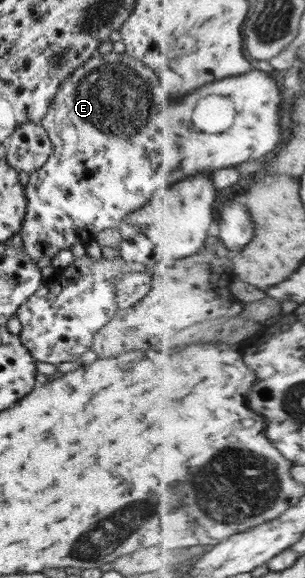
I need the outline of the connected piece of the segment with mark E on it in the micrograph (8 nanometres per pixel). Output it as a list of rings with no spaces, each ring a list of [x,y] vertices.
[[[113,51],[107,54],[96,54],[91,59],[84,61],[83,65],[75,68],[65,81],[61,82],[61,86],[57,88],[54,98],[49,104],[49,109],[45,112],[40,125],[45,130],[47,137],[51,144],[51,153],[45,160],[45,163],[40,168],[35,169],[33,173],[29,173],[28,182],[23,187],[24,196],[26,197],[26,210],[21,227],[19,228],[19,235],[22,239],[23,249],[22,252],[26,253],[31,259],[35,260],[37,267],[42,269],[50,265],[51,260],[62,249],[69,249],[75,243],[86,244],[94,239],[94,237],[109,227],[115,227],[117,223],[129,213],[139,209],[147,200],[152,196],[158,188],[170,188],[173,184],[177,184],[185,179],[187,175],[195,175],[198,172],[216,172],[217,170],[227,168],[230,166],[241,165],[243,161],[249,159],[261,159],[267,153],[275,151],[281,143],[283,143],[283,130],[281,130],[281,113],[283,112],[285,103],[285,95],[283,91],[277,87],[277,81],[273,77],[269,77],[269,73],[252,69],[249,73],[243,73],[239,77],[227,77],[223,81],[215,81],[211,85],[201,87],[199,91],[195,91],[193,95],[185,97],[181,103],[177,105],[169,105],[169,115],[167,115],[167,105],[160,105],[161,115],[153,115],[147,119],[149,109],[151,109],[151,95],[149,95],[149,87],[147,83],[137,77],[137,73],[133,69],[129,69],[127,63],[121,61],[122,54],[117,54]]]

